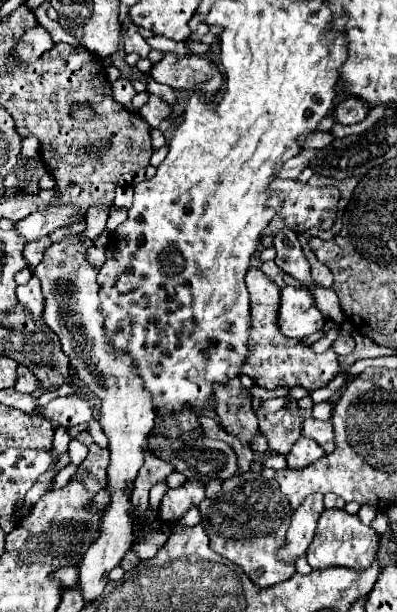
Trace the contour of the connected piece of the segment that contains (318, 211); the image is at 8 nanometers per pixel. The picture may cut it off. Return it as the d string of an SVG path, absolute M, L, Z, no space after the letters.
M277 179L273 181L273 189L281 189L285 193L283 211L279 211L273 217L273 221L263 231L263 235L277 235L283 227L291 227L295 231L305 231L309 227L331 229L335 215L337 215L337 201L341 197L341 191L337 187L311 187L297 179Z

